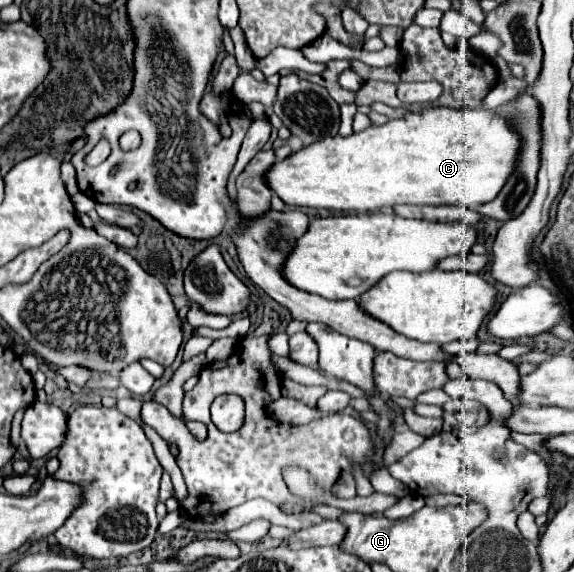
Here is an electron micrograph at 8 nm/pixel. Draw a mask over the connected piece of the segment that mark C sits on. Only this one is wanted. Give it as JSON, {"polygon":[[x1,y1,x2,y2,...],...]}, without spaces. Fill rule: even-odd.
{"polygon":[[429,108,421,114,407,114,383,126,369,126,351,136,321,138,321,142,303,146,285,160,275,162,265,176,265,184,287,204,295,208,325,208,339,212,379,212,383,206,397,204,444,204,477,210,479,204,493,200,507,182,519,140,507,122,489,110,453,110]]}

